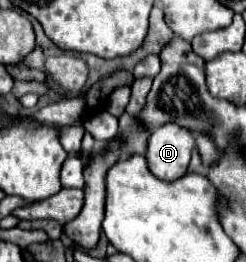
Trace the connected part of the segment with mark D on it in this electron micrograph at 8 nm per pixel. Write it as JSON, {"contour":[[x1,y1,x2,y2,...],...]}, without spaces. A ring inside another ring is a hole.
{"contour":[[166,123,152,131,148,141,148,167,162,181,176,181,188,173,194,137,186,127]]}

